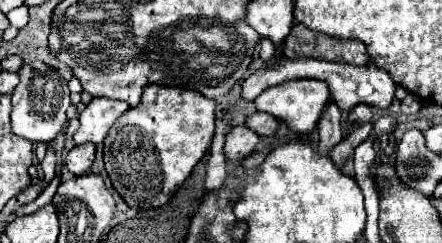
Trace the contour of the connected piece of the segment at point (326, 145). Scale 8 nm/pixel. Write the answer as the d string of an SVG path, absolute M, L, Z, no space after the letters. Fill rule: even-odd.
M329 101L317 123L319 129L319 153L329 155L329 151L343 139L341 133L341 109L335 101Z

